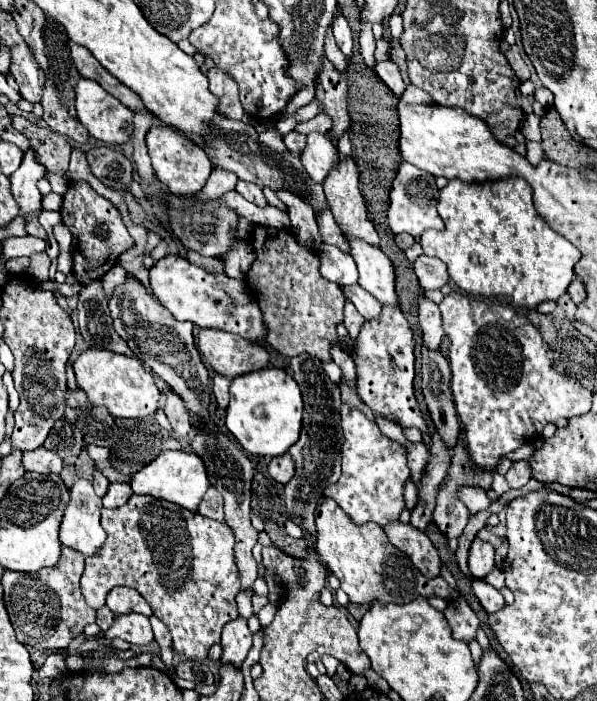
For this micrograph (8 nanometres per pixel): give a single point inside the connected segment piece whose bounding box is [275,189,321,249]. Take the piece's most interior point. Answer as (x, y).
(303, 223)

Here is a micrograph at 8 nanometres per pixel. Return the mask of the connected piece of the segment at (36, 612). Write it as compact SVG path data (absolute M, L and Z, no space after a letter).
M63 547L59 565L51 569L41 569L37 573L3 573L5 605L9 605L9 619L17 633L17 639L23 645L35 647L39 651L57 651L67 649L67 645L83 633L87 623L95 621L95 611L83 601L79 579L83 575L85 561L73 549Z

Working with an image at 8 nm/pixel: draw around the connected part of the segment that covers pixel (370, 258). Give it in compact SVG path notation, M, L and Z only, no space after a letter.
M349 241L351 257L359 269L359 285L377 297L383 305L399 307L395 289L395 267L379 247L365 241Z

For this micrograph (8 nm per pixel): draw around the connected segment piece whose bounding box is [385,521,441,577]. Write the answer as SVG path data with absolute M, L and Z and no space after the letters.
M391 521L385 527L385 535L387 539L399 547L403 553L409 555L409 559L413 561L413 565L425 573L427 577L437 577L439 575L439 567L441 567L441 559L439 553L435 549L435 545L431 543L431 539L425 535L425 531L415 529L409 523L401 523L401 521Z

